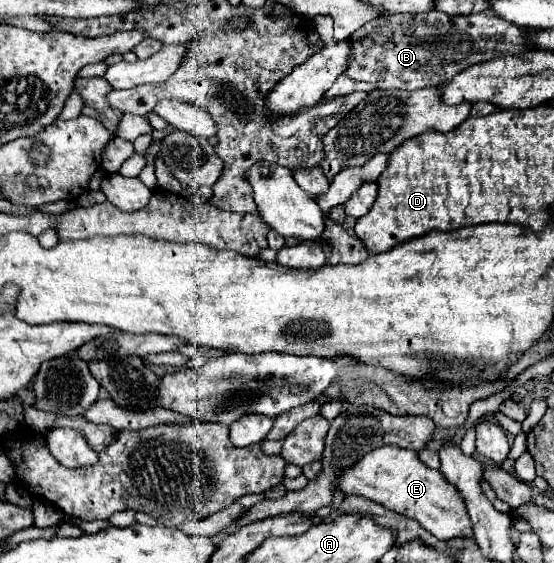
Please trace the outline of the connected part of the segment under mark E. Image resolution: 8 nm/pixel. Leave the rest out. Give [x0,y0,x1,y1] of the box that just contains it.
[337,446,475,542]

